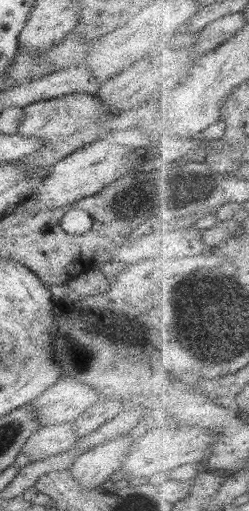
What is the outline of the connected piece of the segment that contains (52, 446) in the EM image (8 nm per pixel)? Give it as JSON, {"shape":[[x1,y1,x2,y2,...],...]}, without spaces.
{"shape":[[65,422,53,426,40,427,23,444,21,453,29,456,29,460,45,460,67,449,70,449,78,439,74,422]]}

